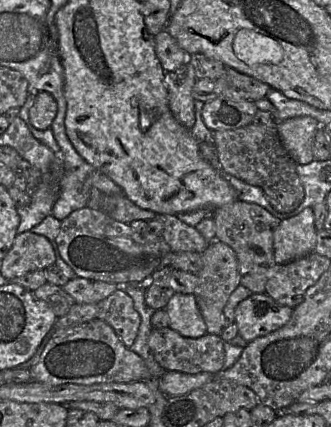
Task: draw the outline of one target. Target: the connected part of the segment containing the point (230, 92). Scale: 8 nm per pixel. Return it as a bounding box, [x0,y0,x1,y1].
[215,66,271,102]

